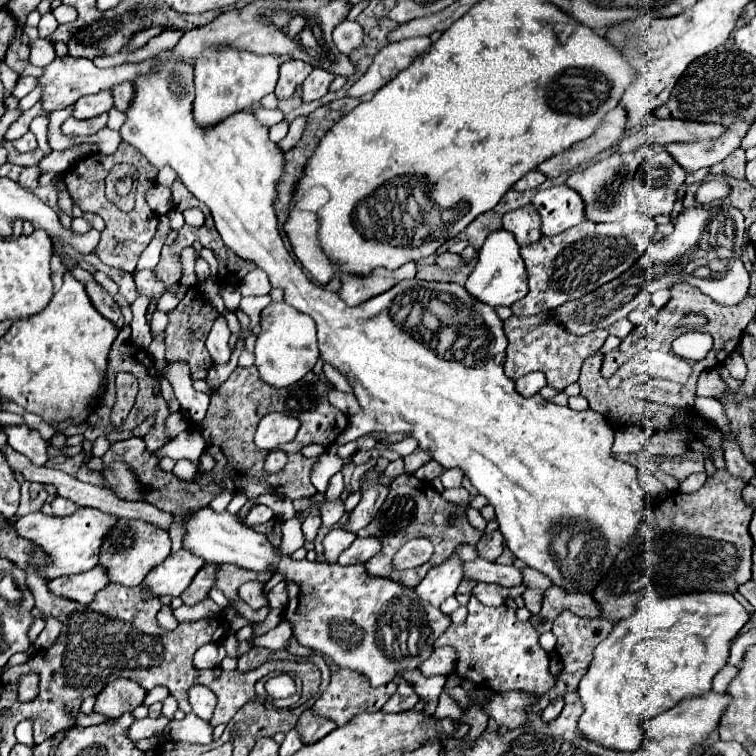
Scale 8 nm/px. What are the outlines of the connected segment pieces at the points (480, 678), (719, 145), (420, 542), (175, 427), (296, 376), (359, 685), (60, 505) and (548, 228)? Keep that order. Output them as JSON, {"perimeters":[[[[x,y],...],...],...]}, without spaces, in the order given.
{"perimeters":[[[[471,596],[469,616],[461,626],[449,626],[447,632],[435,640],[435,648],[453,648],[457,654],[455,674],[461,680],[471,680],[475,686],[491,688],[495,692],[523,690],[531,694],[545,694],[557,678],[549,672],[549,654],[539,646],[539,634],[529,622],[519,622],[513,608],[489,608]]],[[[737,122],[737,124],[731,124],[727,134],[723,134],[717,140],[667,144],[665,150],[673,154],[673,158],[683,166],[687,174],[691,174],[691,172],[697,172],[699,168],[709,168],[725,160],[735,148],[739,148],[747,128],[749,128],[747,122]]],[[[427,538],[409,540],[397,554],[395,554],[395,568],[415,568],[425,564],[431,558],[431,542]]],[[[173,412],[165,420],[165,436],[167,438],[175,438],[179,432],[183,432],[187,428],[189,428],[189,422],[187,422],[187,418],[181,412]]],[[[271,302],[261,312],[261,326],[263,330],[257,336],[255,346],[255,366],[261,374],[261,380],[275,388],[285,388],[301,380],[309,370],[313,370],[319,358],[319,346],[315,336],[315,322],[307,314],[295,312],[295,308],[285,302]]],[[[339,670],[335,674],[331,674],[331,684],[329,688],[319,696],[319,700],[313,704],[313,712],[323,716],[323,718],[329,718],[333,720],[337,726],[343,726],[347,724],[353,716],[361,714],[361,712],[377,712],[383,708],[383,704],[391,698],[391,694],[397,690],[397,682],[391,682],[391,684],[385,684],[381,688],[371,688],[367,678],[359,672],[353,672],[353,670]]],[[[55,496],[53,502],[51,502],[51,508],[53,508],[53,514],[55,516],[67,516],[67,514],[73,514],[77,510],[77,506],[67,500],[67,498],[61,498],[61,496]]],[[[567,186],[539,190],[531,204],[543,218],[543,236],[555,236],[571,226],[587,222],[587,218],[583,218],[583,198]]]]}

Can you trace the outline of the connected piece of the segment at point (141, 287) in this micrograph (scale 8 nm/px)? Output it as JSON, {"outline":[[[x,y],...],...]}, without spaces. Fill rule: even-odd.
{"outline":[[[153,270],[137,272],[135,284],[137,284],[137,292],[141,296],[147,296],[147,298],[159,298],[165,292],[165,286],[155,278]]]}

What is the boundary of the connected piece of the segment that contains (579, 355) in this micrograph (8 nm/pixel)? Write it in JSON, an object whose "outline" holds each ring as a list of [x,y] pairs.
{"outline":[[[545,310],[543,314],[531,316],[531,318],[515,318],[511,316],[509,320],[503,322],[509,346],[507,346],[507,356],[505,356],[505,374],[511,380],[517,380],[519,376],[525,376],[529,372],[543,372],[547,376],[547,384],[563,390],[565,386],[577,382],[579,372],[583,362],[599,352],[599,348],[603,346],[605,338],[609,336],[607,330],[595,330],[589,332],[585,336],[575,336],[573,332],[567,332],[567,328],[563,328],[551,310]]]}

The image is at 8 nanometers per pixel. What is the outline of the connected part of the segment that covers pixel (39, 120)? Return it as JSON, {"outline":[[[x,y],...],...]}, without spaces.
{"outline":[[[37,116],[33,122],[31,122],[31,132],[37,136],[39,140],[39,148],[49,154],[51,152],[51,146],[49,146],[49,120],[45,116]]]}

